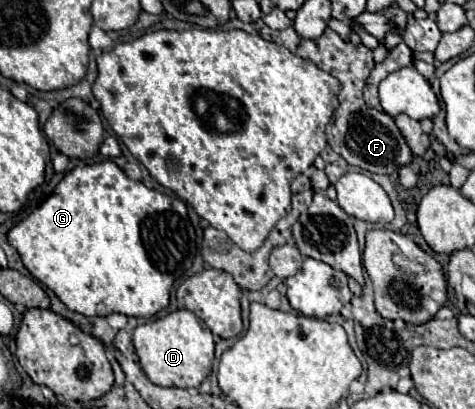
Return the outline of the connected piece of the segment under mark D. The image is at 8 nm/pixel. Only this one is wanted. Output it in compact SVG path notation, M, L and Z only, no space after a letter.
M178 309L162 319L138 325L134 329L132 345L136 349L140 367L146 377L160 387L200 387L200 383L212 373L214 363L214 339L212 331L192 311Z

